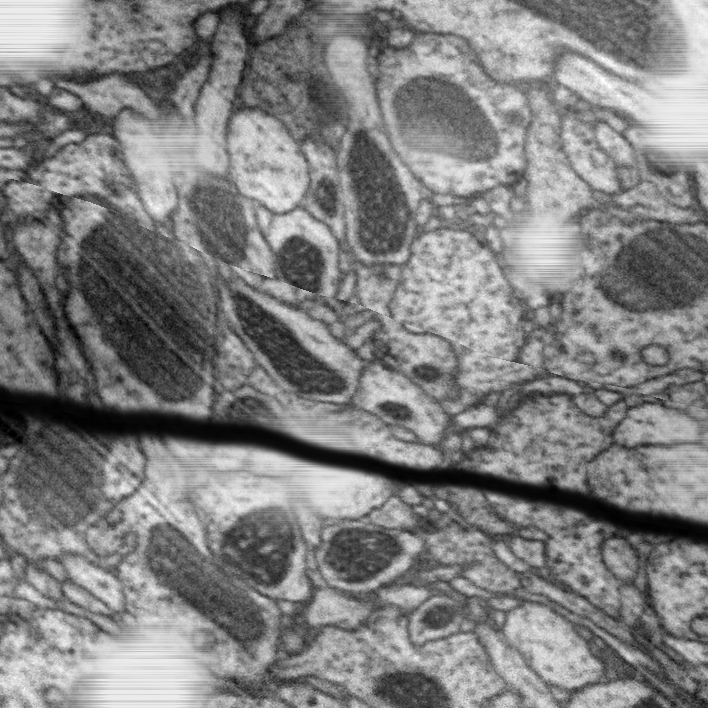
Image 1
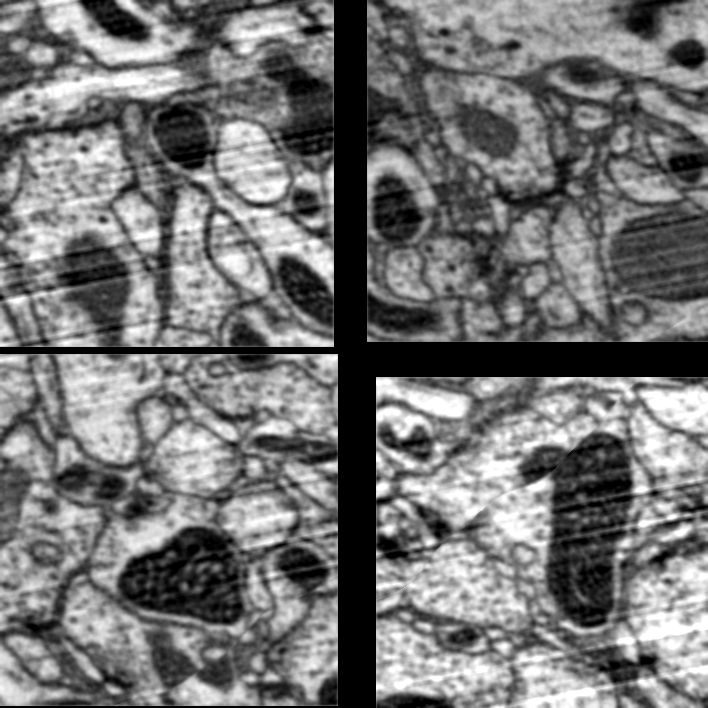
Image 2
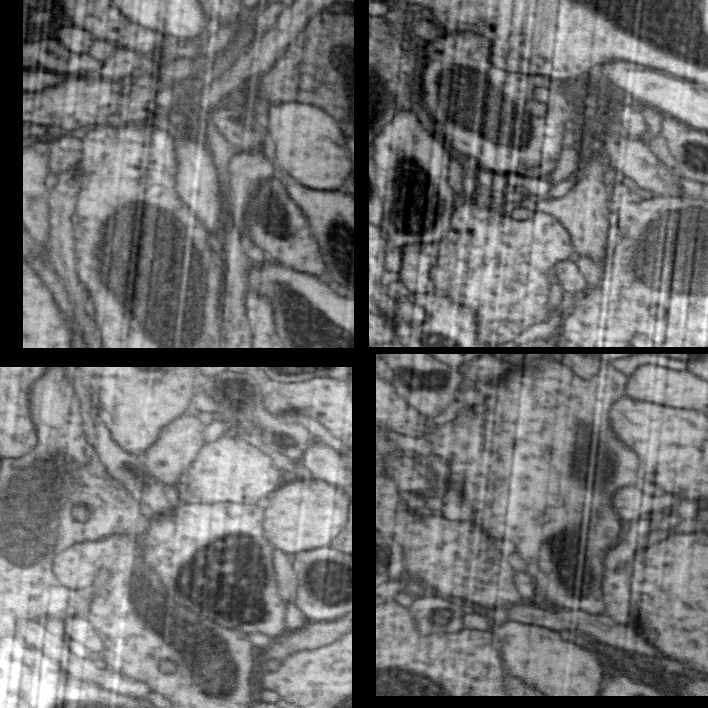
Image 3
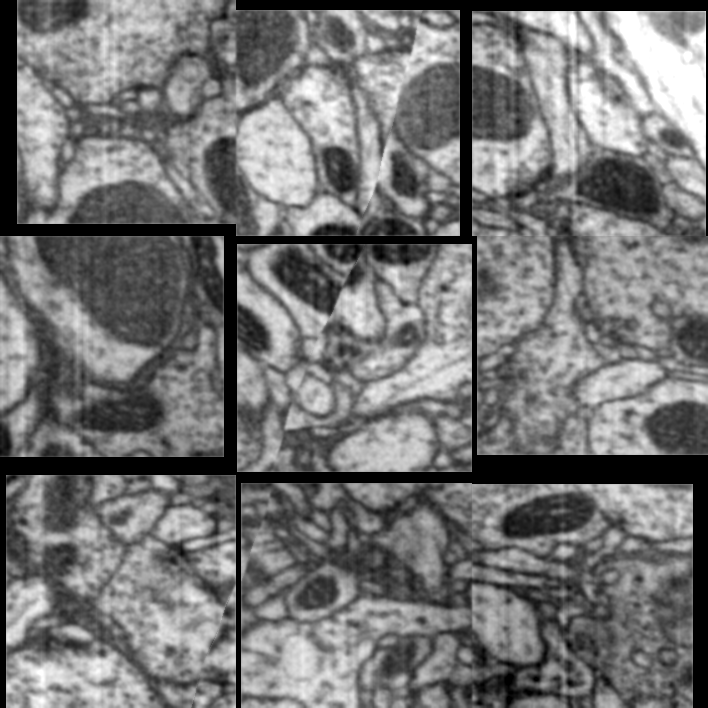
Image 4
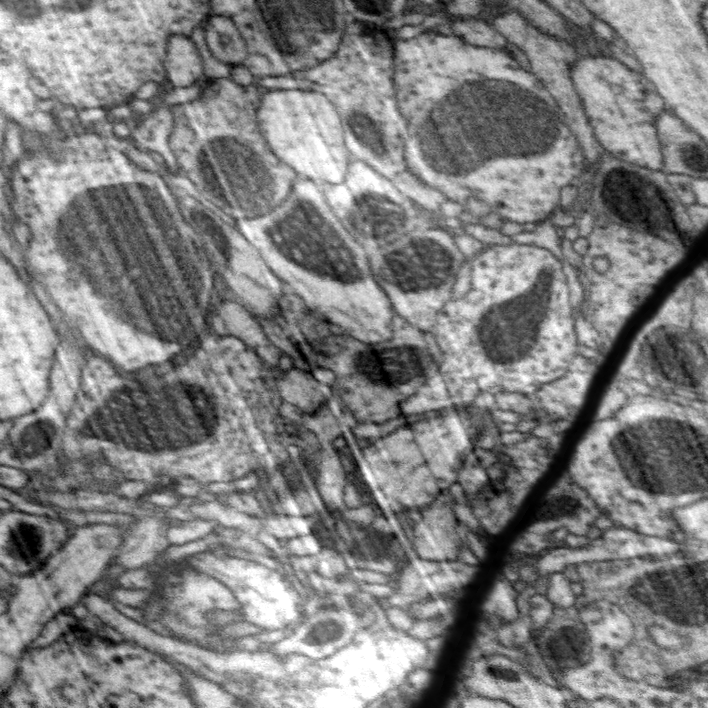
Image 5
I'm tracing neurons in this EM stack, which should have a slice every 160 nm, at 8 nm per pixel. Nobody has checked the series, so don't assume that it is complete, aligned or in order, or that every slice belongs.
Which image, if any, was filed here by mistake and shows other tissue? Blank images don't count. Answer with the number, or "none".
none

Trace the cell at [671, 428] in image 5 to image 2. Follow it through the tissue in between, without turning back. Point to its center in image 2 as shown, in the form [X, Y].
[681, 469]

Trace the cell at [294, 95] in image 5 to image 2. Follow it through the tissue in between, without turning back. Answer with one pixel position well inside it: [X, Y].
[246, 159]

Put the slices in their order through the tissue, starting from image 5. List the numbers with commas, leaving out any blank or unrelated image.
5, 4, 1, 3, 2

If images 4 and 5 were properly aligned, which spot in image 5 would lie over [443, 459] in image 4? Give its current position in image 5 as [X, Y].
[453, 478]

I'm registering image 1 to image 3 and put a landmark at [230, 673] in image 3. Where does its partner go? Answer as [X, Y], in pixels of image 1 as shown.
[255, 645]

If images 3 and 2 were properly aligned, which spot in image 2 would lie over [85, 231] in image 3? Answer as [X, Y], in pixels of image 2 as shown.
[27, 240]

